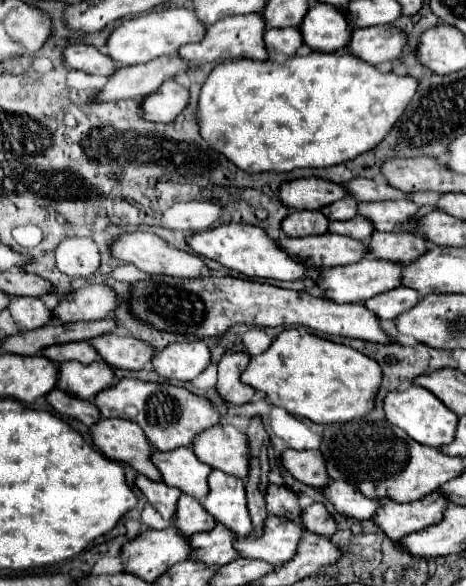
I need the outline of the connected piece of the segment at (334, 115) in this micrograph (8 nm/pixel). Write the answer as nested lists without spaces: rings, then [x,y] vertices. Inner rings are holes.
[[[349,53],[295,55],[287,63],[271,59],[227,61],[219,63],[201,87],[197,105],[199,135],[213,151],[221,153],[237,169],[247,173],[289,173],[303,167],[325,169],[351,161],[375,147],[395,125],[395,119],[405,111],[415,87],[417,81],[413,77],[381,73],[373,65],[359,61]]]

